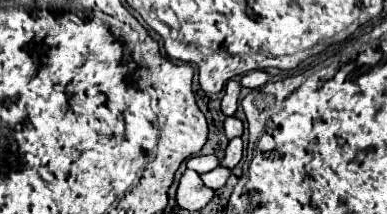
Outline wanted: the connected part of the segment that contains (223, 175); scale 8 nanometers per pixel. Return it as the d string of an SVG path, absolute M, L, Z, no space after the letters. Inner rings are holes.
M217 166L215 170L211 170L211 172L203 174L201 178L203 178L203 184L205 184L207 188L211 188L211 190L219 190L219 188L227 182L229 174L231 174L229 170L225 170L223 166Z

